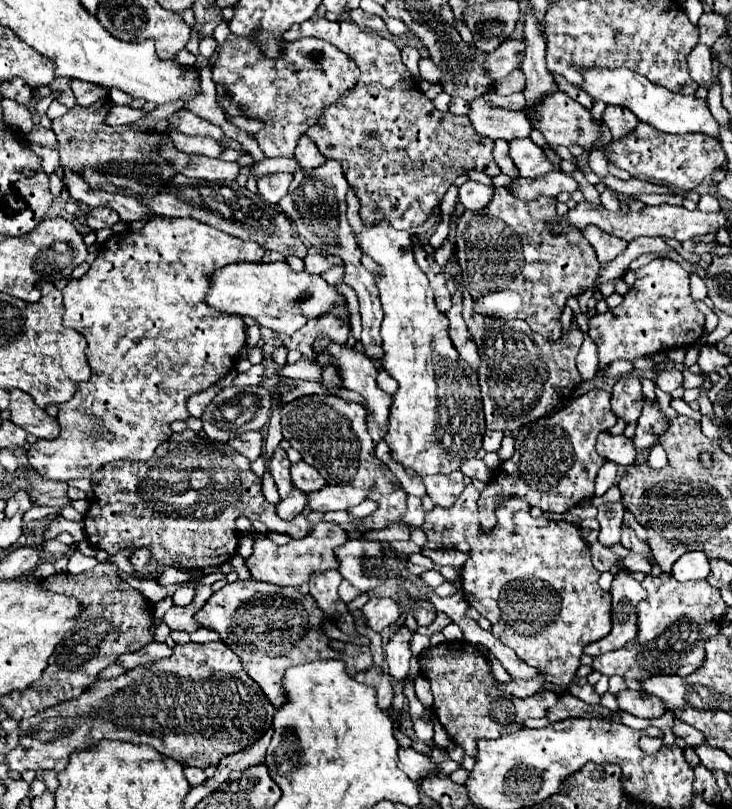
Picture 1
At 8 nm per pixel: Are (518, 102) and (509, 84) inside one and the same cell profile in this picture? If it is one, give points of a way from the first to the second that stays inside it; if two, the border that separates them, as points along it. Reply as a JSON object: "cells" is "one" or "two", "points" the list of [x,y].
{"cells":"two","points":[[491,88],[498,95],[501,96],[523,93]]}

